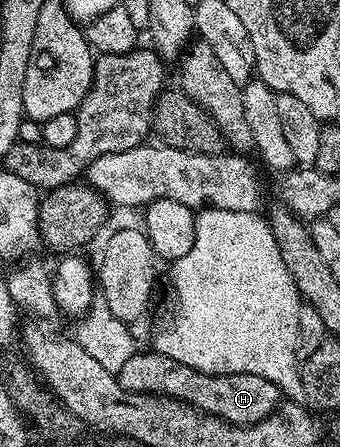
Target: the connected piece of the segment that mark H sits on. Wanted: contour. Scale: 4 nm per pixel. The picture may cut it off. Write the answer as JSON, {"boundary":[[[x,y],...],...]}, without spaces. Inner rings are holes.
{"boundary":[[[153,348],[140,349],[129,358],[118,372],[121,388],[138,394],[159,394],[163,398],[176,398],[179,402],[189,404],[206,414],[217,416],[234,426],[252,426],[274,414],[281,405],[281,387],[273,384],[273,380],[265,380],[265,376],[252,374],[206,374],[197,368],[189,368],[189,364],[181,364],[177,360],[169,360],[169,356],[159,354]]]}

